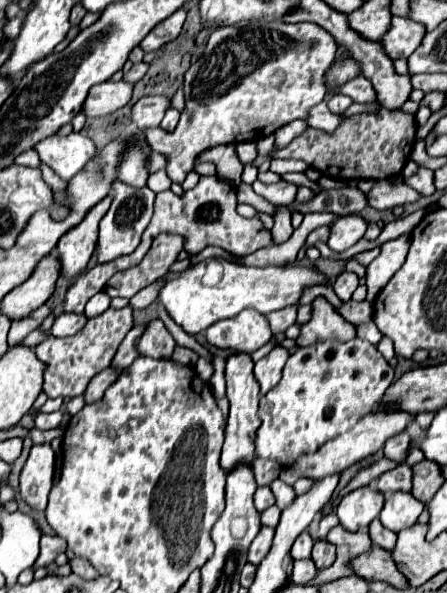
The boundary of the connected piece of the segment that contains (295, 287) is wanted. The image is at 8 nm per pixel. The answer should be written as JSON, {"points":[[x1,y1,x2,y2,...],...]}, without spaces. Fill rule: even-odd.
{"points":[[209,258,197,266,191,266,177,274,167,274,167,284,159,292,159,298,173,318,175,324,179,324,187,334,195,336,203,330,207,330,211,324,223,318,237,316,245,308,255,308,261,314,269,314,273,310,281,310,287,306,299,304,299,298,305,288,317,286,317,284,333,284,333,278,327,278,317,268,307,266,265,266,265,268,253,268,253,266,239,266,224,258],[210,259,218,259,223,266,220,281,211,284,202,283,206,271,206,262]]}

